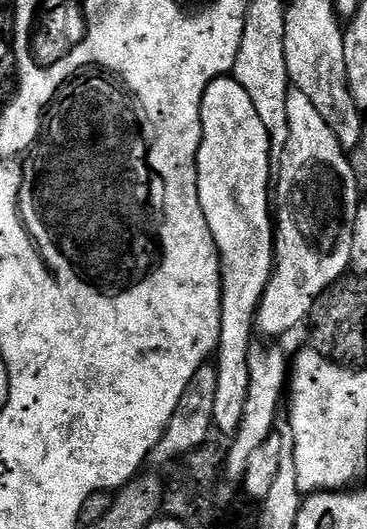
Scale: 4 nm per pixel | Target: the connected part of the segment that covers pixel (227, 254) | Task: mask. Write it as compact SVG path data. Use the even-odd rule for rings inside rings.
M233 76L214 78L200 104L202 139L198 149L198 199L208 220L212 240L222 262L222 299L220 300L220 340L216 351L216 404L212 404L214 430L232 436L240 428L247 403L250 337L255 337L258 305L270 283L276 261L276 226L272 221L272 191L269 188L270 133L260 121L248 92Z

